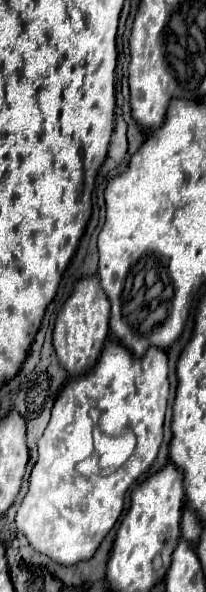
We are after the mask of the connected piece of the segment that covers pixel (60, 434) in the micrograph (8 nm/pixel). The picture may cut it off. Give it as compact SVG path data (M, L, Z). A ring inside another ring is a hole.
M110 339L92 371L68 381L68 387L56 397L50 423L38 441L38 461L16 515L16 527L38 553L60 565L76 565L94 555L118 521L128 487L158 455L166 403L168 357L158 347L150 347L148 355L136 359L124 345ZM76 477L82 481L74 481Z

